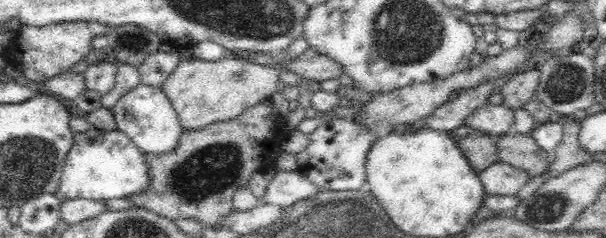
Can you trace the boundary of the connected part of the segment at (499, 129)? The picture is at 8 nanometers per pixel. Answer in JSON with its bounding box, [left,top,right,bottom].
[463,103,513,135]

